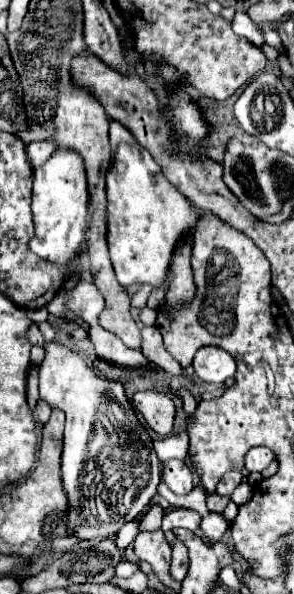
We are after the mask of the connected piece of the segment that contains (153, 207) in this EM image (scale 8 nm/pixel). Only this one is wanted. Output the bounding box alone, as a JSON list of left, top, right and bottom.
[105,120,201,288]

